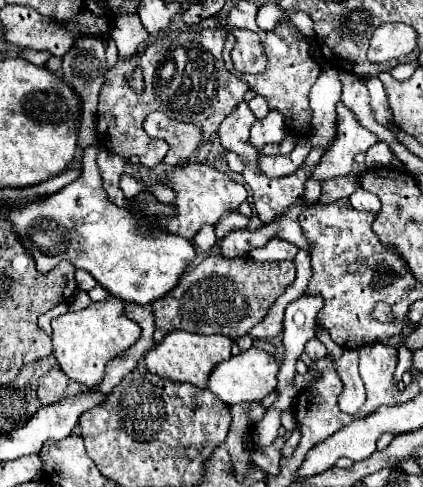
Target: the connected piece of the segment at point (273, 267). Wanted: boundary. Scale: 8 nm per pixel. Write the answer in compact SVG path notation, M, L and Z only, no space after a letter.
M220 254L208 256L194 268L186 270L180 284L162 300L152 304L156 318L154 344L172 330L186 330L196 334L224 334L230 340L238 340L256 326L274 304L274 300L292 284L296 268L292 260L282 262L256 262L248 256L226 260Z

